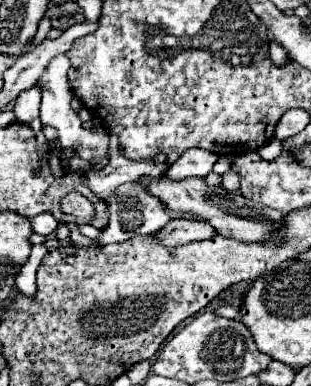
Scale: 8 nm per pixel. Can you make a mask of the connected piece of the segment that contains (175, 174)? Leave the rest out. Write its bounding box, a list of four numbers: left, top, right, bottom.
[166,149,218,179]

